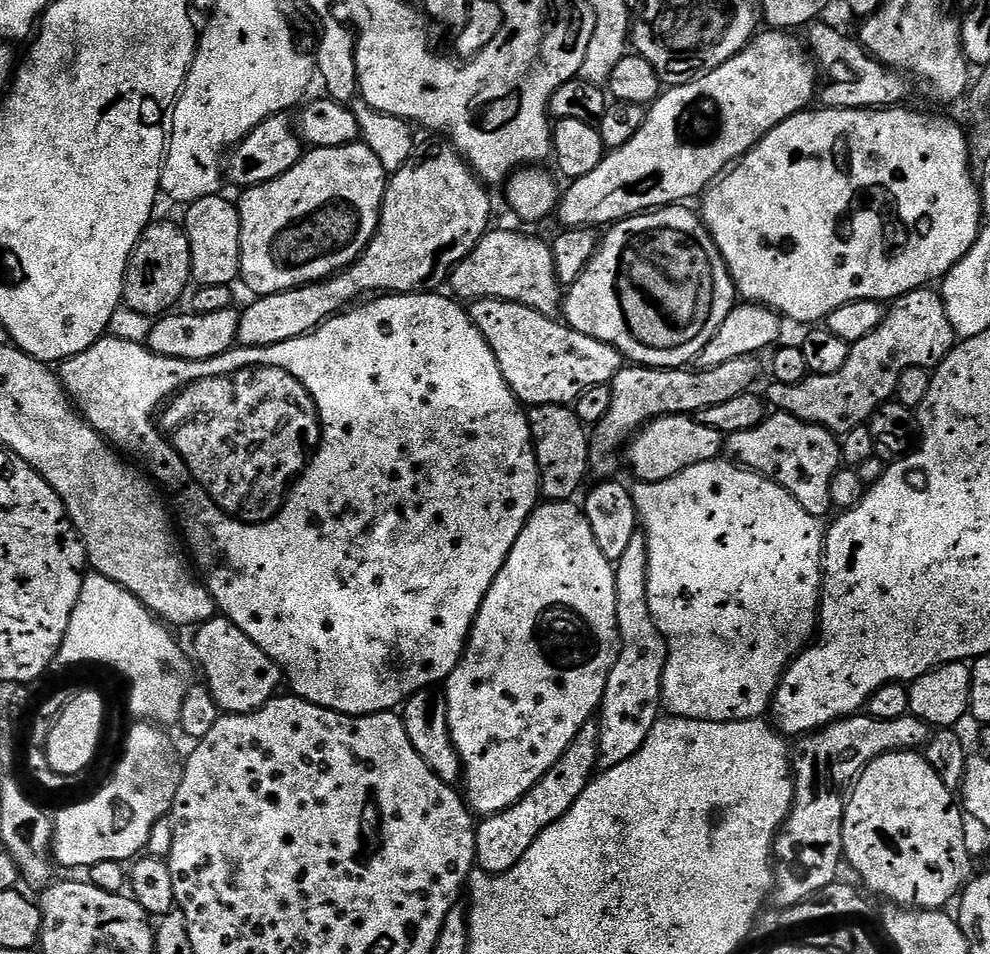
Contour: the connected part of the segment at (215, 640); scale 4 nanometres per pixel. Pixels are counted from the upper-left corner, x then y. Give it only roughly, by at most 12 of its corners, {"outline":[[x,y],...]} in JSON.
{"outline":[[227,616],[195,632],[221,713],[277,695],[280,667]]}

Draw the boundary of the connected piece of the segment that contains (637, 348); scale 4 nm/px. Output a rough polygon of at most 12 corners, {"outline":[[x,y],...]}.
{"outline":[[683,203],[609,227],[569,328],[682,368],[738,300]]}

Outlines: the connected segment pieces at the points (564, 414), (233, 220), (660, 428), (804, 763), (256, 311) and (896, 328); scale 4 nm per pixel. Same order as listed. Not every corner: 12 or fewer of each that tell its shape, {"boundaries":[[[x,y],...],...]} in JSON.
{"boundaries":[[[567,404],[527,409],[540,494],[571,501],[590,436]],[[224,194],[187,205],[192,280],[240,280],[239,207]],[[659,416],[627,445],[637,481],[662,482],[725,451],[698,418]],[[857,714],[795,741],[776,836],[774,904],[837,883],[844,815],[882,754],[933,729]],[[440,142],[391,173],[364,253],[253,299],[237,341],[316,331],[359,296],[431,292],[489,231],[489,189]],[[928,286],[891,301],[838,374],[769,383],[767,403],[833,434],[867,425],[902,370],[958,337]]]}

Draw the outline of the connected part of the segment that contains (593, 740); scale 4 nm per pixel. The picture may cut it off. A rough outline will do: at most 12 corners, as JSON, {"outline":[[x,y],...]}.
{"outline":[[600,725],[476,830],[484,872],[510,870],[597,775]]}

